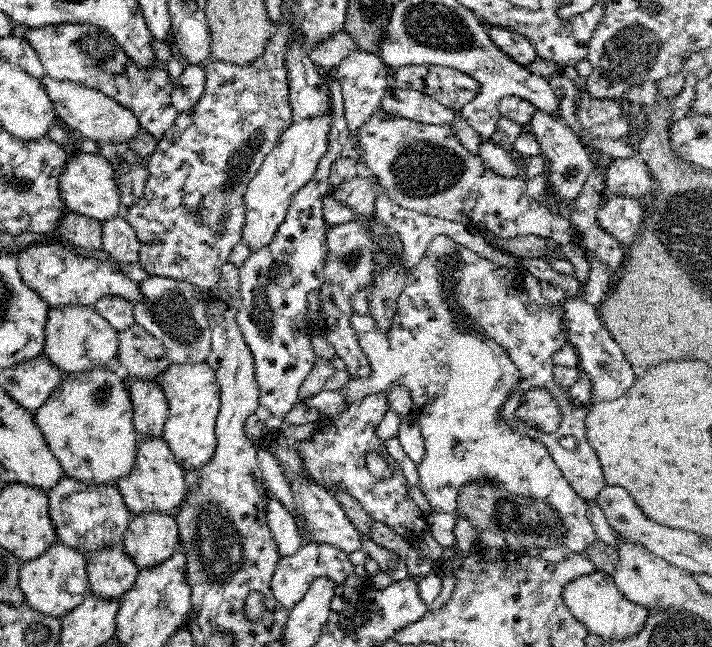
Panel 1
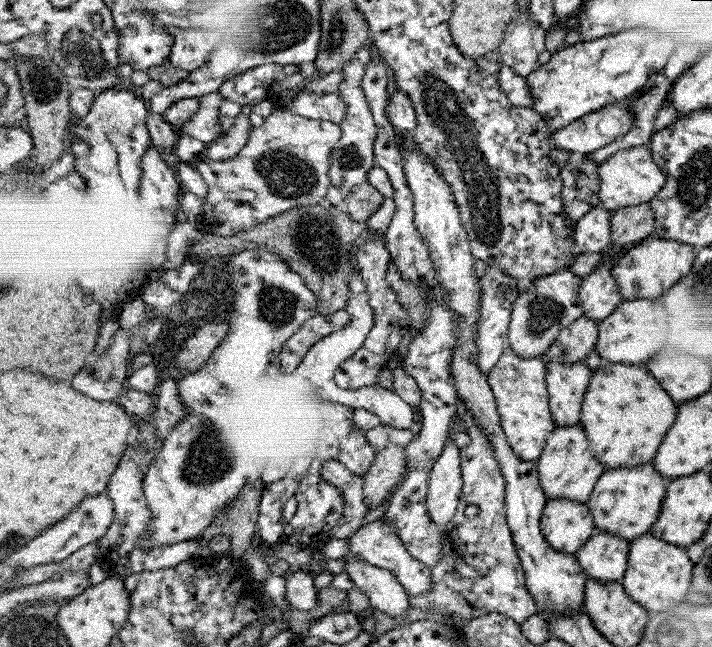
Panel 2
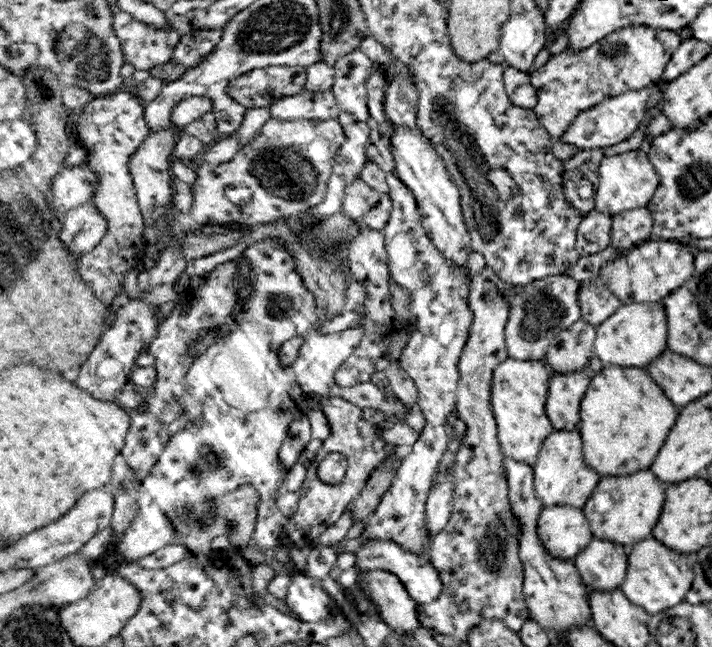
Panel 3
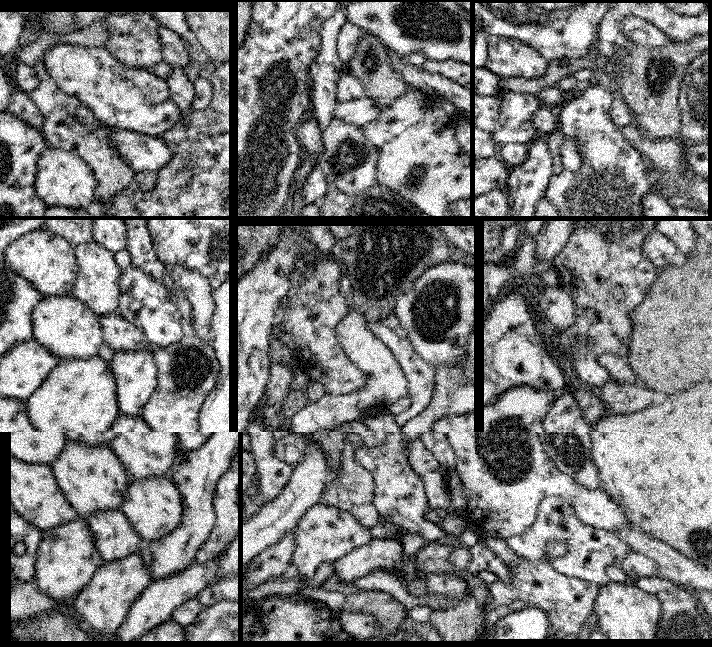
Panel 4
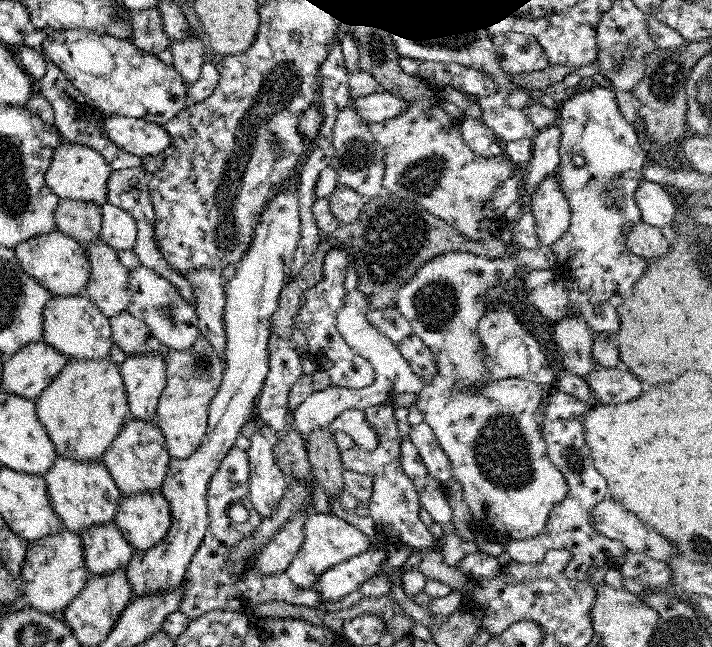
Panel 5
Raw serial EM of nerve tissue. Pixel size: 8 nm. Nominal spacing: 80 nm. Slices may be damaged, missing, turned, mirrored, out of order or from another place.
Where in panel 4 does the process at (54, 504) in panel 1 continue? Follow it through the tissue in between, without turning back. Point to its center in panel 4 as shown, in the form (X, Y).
(92, 480)

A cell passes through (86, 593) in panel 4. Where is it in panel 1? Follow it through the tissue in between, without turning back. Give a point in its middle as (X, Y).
(88, 627)

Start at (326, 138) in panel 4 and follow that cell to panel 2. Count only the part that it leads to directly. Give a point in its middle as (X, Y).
(354, 156)

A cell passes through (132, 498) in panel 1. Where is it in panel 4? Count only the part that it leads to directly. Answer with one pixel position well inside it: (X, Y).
(145, 447)

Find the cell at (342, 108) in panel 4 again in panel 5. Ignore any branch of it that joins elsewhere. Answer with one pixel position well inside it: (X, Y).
(376, 107)

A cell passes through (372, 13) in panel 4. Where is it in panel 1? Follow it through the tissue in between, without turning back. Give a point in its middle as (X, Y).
(428, 27)

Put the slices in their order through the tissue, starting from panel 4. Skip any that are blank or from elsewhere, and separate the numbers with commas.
4, 5, 2, 3, 1

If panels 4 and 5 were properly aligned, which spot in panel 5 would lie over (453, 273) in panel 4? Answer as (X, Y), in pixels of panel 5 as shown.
(454, 263)

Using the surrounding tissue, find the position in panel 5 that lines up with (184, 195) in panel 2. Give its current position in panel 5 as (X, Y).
(527, 195)

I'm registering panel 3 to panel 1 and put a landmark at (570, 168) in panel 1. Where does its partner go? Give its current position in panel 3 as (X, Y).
(141, 168)

